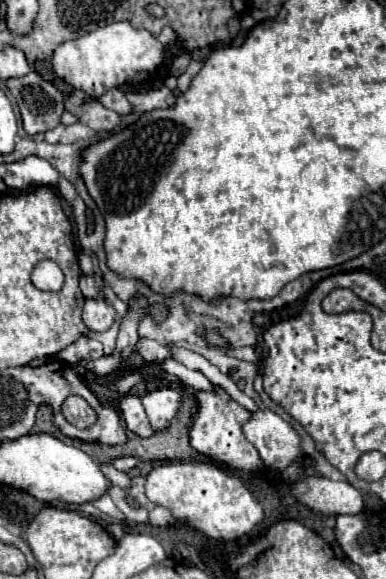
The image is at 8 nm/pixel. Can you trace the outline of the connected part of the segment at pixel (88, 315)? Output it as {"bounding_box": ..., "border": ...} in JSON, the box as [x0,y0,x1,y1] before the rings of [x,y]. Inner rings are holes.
{"bounding_box":[83,296,117,332],"border":[[[101,296],[97,300],[87,300],[83,306],[83,322],[93,330],[93,332],[105,332],[109,330],[117,320],[117,312],[111,306],[111,302]]]}

